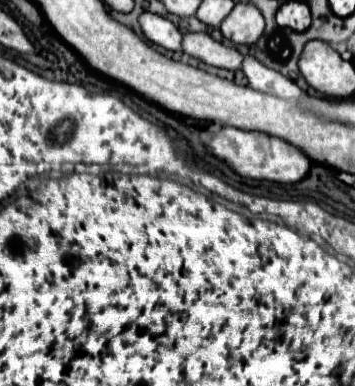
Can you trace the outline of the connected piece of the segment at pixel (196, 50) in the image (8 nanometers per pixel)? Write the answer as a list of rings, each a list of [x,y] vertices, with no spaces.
[[[187,33],[183,37],[183,51],[211,67],[227,71],[237,71],[243,63],[243,55],[235,47],[227,47],[211,39],[207,33]]]

